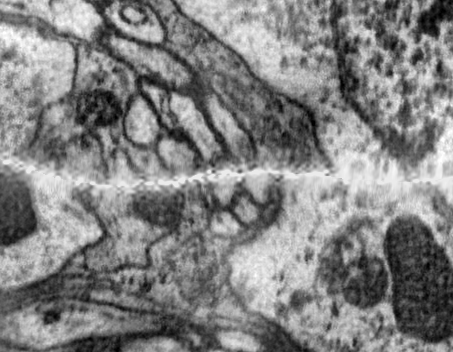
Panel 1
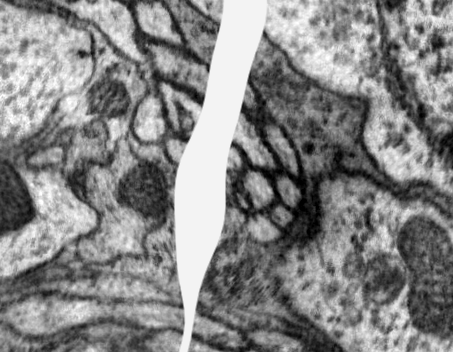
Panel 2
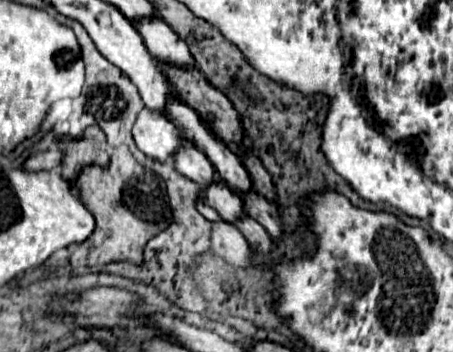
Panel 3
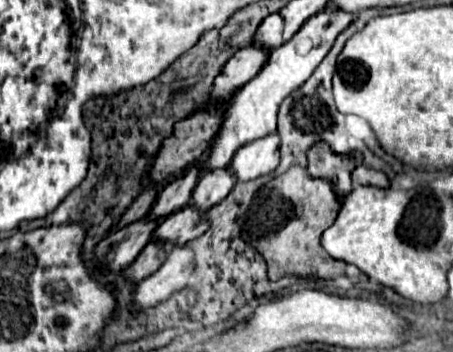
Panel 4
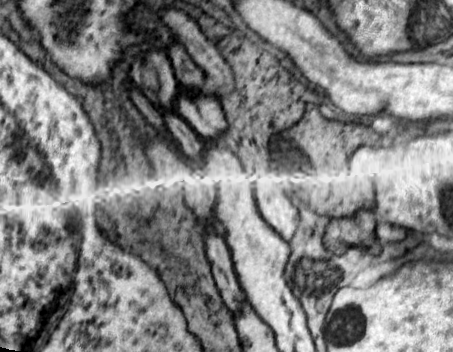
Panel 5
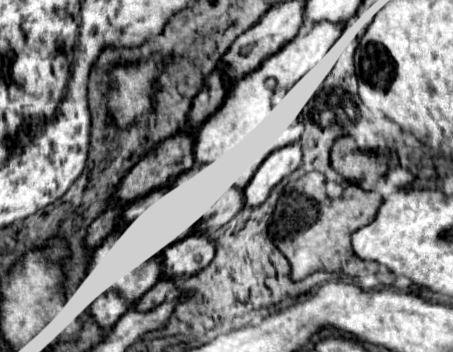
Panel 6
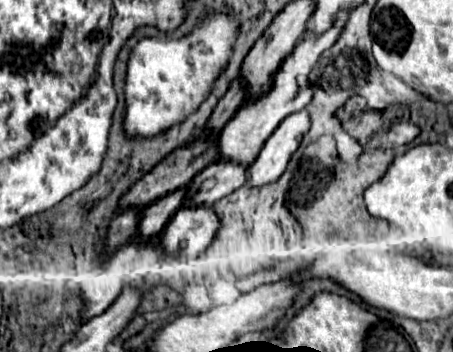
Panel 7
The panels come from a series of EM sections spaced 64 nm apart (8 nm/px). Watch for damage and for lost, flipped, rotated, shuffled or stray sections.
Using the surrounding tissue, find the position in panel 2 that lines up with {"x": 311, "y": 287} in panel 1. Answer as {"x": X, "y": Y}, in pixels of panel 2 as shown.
{"x": 329, "y": 282}

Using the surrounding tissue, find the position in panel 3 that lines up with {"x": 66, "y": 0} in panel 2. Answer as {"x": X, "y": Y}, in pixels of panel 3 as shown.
{"x": 47, "y": 3}

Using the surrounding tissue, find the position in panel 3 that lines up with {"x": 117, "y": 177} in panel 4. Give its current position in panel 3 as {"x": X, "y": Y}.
{"x": 300, "y": 167}

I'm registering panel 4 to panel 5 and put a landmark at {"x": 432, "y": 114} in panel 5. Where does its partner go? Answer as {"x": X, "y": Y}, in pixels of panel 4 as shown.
{"x": 385, "y": 307}

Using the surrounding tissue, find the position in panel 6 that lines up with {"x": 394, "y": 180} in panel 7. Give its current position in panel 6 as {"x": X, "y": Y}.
{"x": 384, "y": 225}

